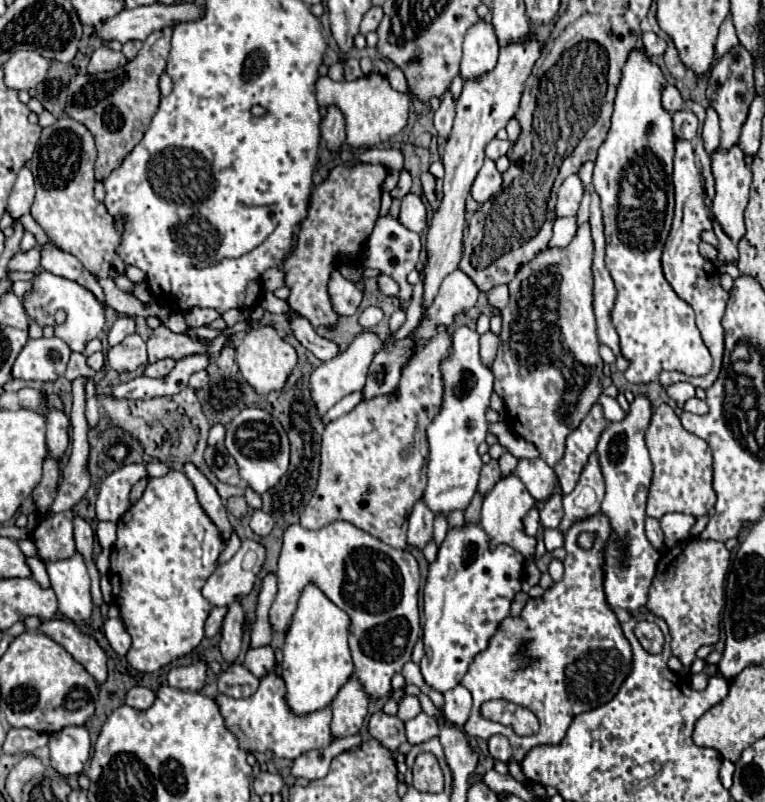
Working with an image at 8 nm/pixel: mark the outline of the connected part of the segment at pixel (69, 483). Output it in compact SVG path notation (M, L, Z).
M78 377L72 383L72 393L74 393L74 407L72 407L72 455L68 465L64 467L64 481L60 485L60 491L54 499L54 503L48 507L46 515L54 515L60 511L68 511L72 505L76 505L88 485L90 485L90 477L88 477L88 469L86 469L86 461L88 461L88 441L86 441L86 433L88 433L88 421L84 417L84 379L86 377Z

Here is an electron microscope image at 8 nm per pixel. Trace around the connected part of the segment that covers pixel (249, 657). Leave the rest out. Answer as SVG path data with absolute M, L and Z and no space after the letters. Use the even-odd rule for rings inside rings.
M270 645L250 647L244 659L244 667L248 667L256 677L264 677L274 669L274 649Z

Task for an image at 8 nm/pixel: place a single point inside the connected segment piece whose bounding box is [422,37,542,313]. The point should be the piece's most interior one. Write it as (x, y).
(486, 104)

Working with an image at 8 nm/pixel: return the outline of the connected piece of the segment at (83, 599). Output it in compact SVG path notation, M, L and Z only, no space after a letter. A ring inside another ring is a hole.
M80 553L70 559L44 561L52 581L52 589L58 597L58 611L74 623L80 623L92 613L90 575Z

